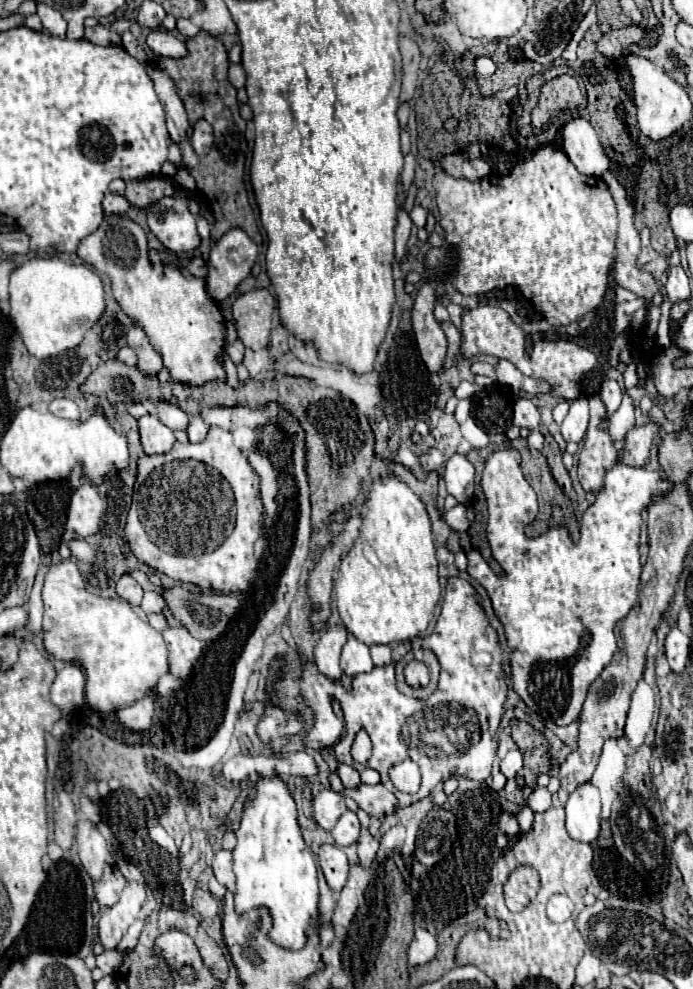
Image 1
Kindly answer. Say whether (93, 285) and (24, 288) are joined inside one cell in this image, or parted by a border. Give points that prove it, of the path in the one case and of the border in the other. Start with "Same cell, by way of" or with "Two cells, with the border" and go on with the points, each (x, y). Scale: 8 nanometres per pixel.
Same cell, by way of (57, 281)

